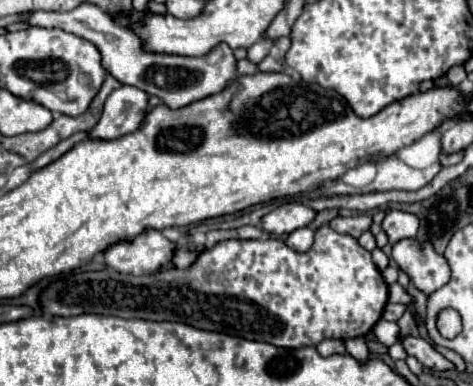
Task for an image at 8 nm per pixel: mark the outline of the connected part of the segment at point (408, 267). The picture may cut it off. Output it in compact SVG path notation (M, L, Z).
M402 239L392 247L392 259L408 275L412 285L426 295L450 281L450 265L444 255L434 251L430 241Z

